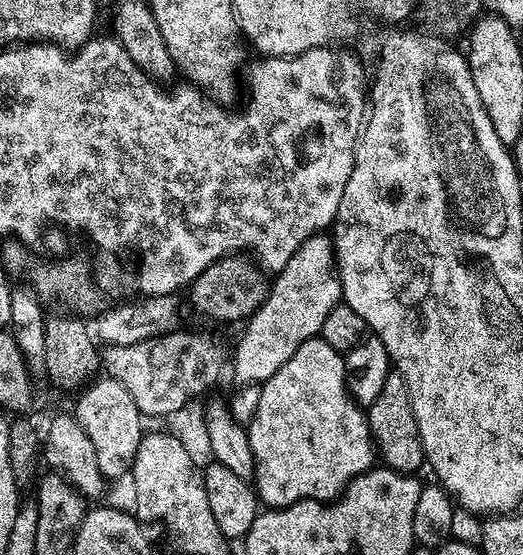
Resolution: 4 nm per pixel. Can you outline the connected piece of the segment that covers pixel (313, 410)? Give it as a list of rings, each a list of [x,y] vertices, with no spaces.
[[[317,337],[300,344],[293,356],[261,387],[256,410],[248,423],[248,437],[254,457],[252,479],[263,507],[281,508],[299,500],[333,500],[351,478],[357,478],[371,467],[370,428],[365,413],[357,405],[350,404],[346,410],[342,403],[345,380],[345,357]]]

